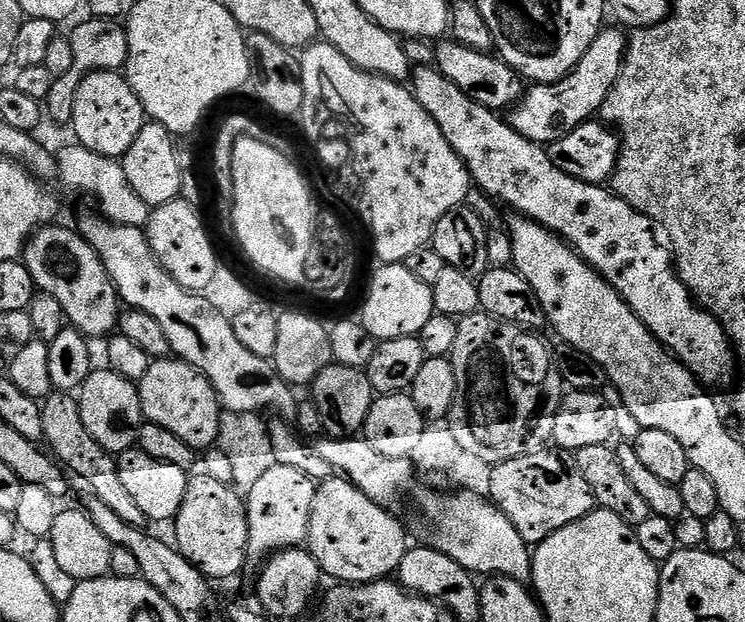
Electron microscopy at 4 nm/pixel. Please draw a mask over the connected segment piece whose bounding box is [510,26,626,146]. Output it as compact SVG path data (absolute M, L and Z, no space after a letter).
M608 26L600 31L590 50L582 54L578 66L569 76L563 76L553 84L532 84L525 91L510 112L512 128L518 130L522 138L547 146L566 138L566 134L579 124L589 123L599 113L602 102L606 102L606 94L610 94L614 82L618 82L618 74L624 65L626 36L619 27L616 28Z

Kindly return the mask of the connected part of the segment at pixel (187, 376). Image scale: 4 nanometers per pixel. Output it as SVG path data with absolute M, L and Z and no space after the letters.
M179 358L153 359L148 373L138 381L140 405L147 423L166 426L182 442L197 450L208 450L219 441L222 405L212 383L191 364Z

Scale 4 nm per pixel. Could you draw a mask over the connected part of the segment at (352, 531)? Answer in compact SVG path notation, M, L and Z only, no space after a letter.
M333 478L319 481L314 494L314 506L310 514L310 530L306 541L307 551L318 562L325 577L333 576L333 581L345 584L371 584L373 580L391 577L399 569L402 558L408 552L410 541L404 528L395 520L387 508L378 506L362 494L346 478Z

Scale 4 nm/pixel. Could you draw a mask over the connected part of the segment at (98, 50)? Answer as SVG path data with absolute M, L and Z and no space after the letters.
M87 18L70 32L72 49L74 50L74 66L66 70L66 74L56 77L54 86L50 86L50 94L46 101L46 116L56 124L71 125L74 98L78 94L78 86L92 72L120 72L128 62L128 29L120 20L97 20Z

